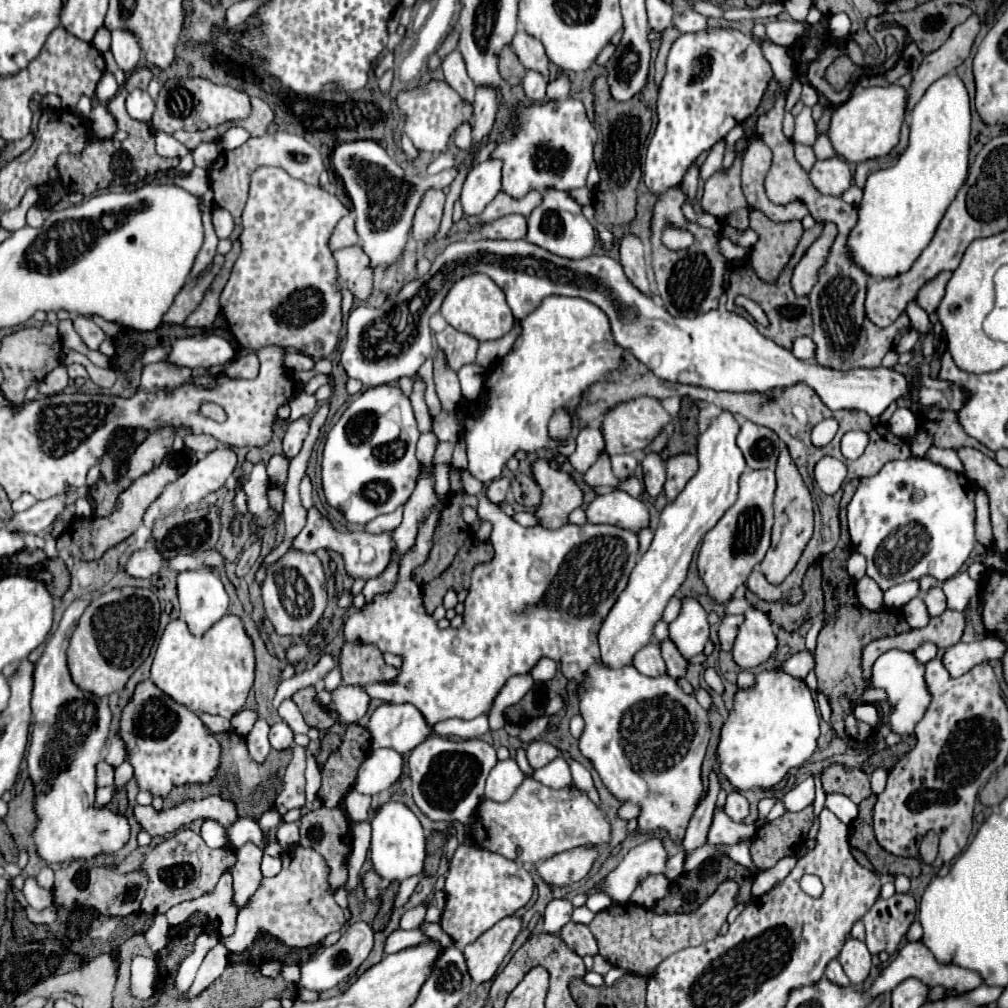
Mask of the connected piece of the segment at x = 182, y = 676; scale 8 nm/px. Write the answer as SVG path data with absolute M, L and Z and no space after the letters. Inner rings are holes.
M225 614L203 636L195 638L181 618L171 620L159 640L151 680L175 702L193 712L217 714L231 720L243 710L255 678L255 648L245 624L235 614Z

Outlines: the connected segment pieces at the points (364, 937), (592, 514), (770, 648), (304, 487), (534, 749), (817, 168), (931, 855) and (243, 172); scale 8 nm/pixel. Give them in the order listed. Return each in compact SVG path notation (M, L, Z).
M355 922L355 924L351 924L351 926L341 934L341 938L339 938L333 946L321 948L321 952L313 954L313 956L300 967L301 977L299 984L301 984L303 988L319 988L319 992L335 988L339 982L343 982L349 974L353 974L353 972L363 964L363 960L369 956L371 948L373 948L373 930L371 930L365 922Z
M613 490L607 496L597 496L585 510L591 524L613 524L633 532L649 526L649 512L645 504L623 490Z
M757 608L745 612L745 622L739 628L735 646L732 648L733 660L743 668L755 668L763 664L777 648L777 638L771 632L769 618Z
M305 475L300 484L300 497L303 508L309 510L313 506L312 483L310 478Z
M533 740L527 746L527 760L535 770L545 766L545 764L549 764L557 756L559 756L559 750L553 744L549 744L547 740Z
M839 156L817 160L809 170L811 184L827 196L841 196L851 186L851 170Z
M929 832L925 838L923 838L923 844L921 844L921 860L925 864L931 864L935 858L937 858L937 852L939 852L939 838L935 832Z
M275 132L275 134L263 134L259 138L249 138L243 146L225 152L209 170L211 188L215 192L215 204L219 208L225 208L231 212L233 218L239 218L243 212L243 206L247 202L247 190L249 190L249 176L259 166L277 166L287 170L293 178L301 178L307 184L319 186L321 176L321 154L319 150L309 144L305 138L289 132Z

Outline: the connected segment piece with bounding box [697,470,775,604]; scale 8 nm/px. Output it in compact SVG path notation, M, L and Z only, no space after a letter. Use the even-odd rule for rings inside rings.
M745 470L739 478L739 498L723 514L723 518L705 534L697 570L713 602L725 604L731 600L737 586L745 584L755 564L765 558L769 550L769 536L773 526L773 494L775 494L775 472L773 470Z

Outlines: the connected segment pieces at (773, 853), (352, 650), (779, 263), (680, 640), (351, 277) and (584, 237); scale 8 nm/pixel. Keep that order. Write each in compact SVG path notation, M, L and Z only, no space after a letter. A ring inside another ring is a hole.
M807 806L801 812L789 812L773 822L761 826L751 842L751 858L759 868L771 868L781 858L795 856L797 850L807 840L807 834L815 822L813 806Z
M345 642L339 654L339 668L345 684L373 684L389 682L399 674L399 668L387 666L383 654L369 644Z
M751 210L751 228L759 234L759 242L751 252L751 264L759 278L771 282L789 262L803 234L803 226L799 220L773 222L763 212Z
M685 598L677 620L669 624L669 631L668 624L660 620L654 627L653 635L659 644L669 635L681 656L689 660L691 656L703 652L703 646L709 640L707 612L693 598Z
M349 246L333 252L339 268L339 280L347 286L347 290L357 300L367 300L373 292L373 276L371 260L363 254L361 246Z
M547 188L543 192L541 204L527 218L527 240L557 256L581 260L593 252L595 230L591 222L583 216L581 204L575 198L571 198L567 192L561 192L557 188Z

